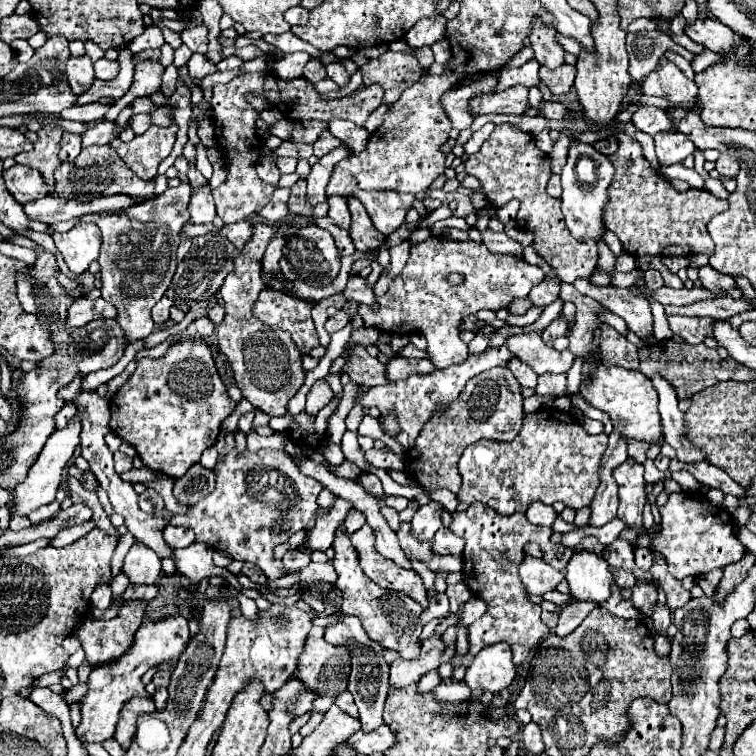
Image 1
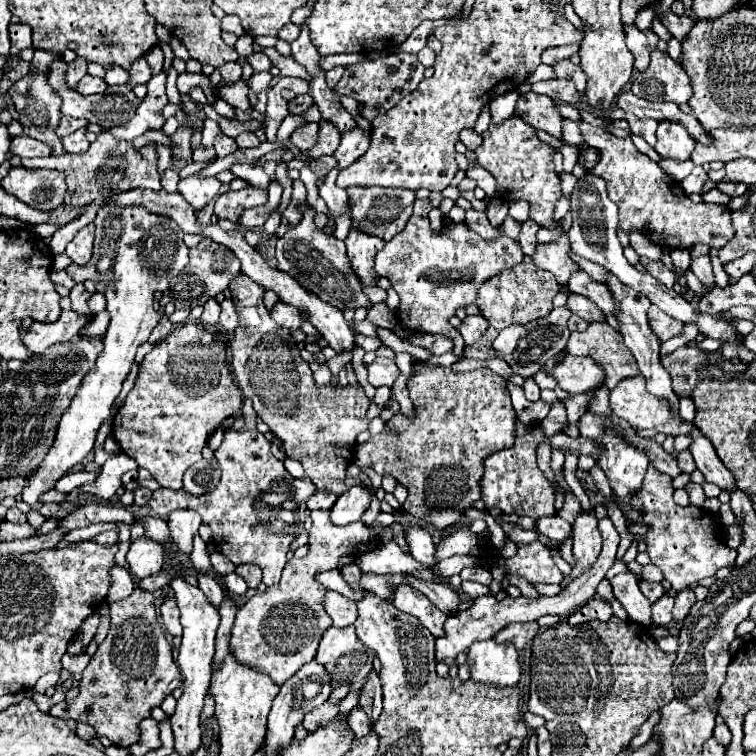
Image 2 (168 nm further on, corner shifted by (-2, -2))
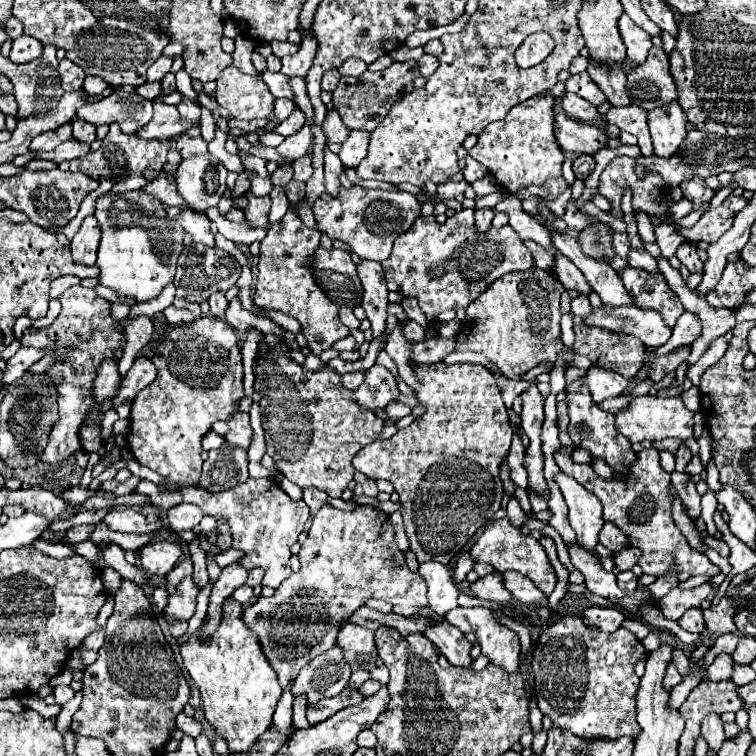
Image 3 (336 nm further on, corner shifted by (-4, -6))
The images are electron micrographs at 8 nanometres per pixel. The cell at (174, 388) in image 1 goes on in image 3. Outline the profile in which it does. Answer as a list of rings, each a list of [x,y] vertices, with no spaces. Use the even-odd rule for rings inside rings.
[[[198,317],[188,325],[174,325],[168,327],[164,339],[160,341],[152,363],[156,365],[158,377],[138,391],[132,411],[130,411],[130,425],[126,433],[126,443],[134,459],[164,479],[178,485],[178,489],[186,489],[198,483],[202,471],[202,439],[206,431],[212,429],[212,423],[220,419],[230,419],[234,415],[238,401],[244,397],[242,391],[242,355],[238,349],[238,335],[234,329],[216,317]]]

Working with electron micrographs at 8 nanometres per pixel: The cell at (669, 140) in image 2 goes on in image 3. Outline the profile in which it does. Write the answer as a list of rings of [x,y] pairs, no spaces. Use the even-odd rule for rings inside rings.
[[[678,101],[648,111],[648,127],[654,143],[654,155],[664,159],[676,155],[680,143],[686,139],[686,121],[686,113],[682,111]]]

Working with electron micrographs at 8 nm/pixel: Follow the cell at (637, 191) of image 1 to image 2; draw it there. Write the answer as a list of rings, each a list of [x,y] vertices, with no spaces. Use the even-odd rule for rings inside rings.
[[[580,123],[580,129],[586,143],[600,151],[600,161],[592,169],[592,175],[608,181],[608,197],[618,205],[618,227],[622,231],[632,233],[640,229],[648,239],[670,249],[690,249],[696,243],[708,243],[720,249],[732,239],[732,211],[726,205],[690,201],[680,183],[666,175],[656,161],[640,153],[630,137],[618,139],[588,123]],[[644,223],[650,223],[650,229],[644,229]]]

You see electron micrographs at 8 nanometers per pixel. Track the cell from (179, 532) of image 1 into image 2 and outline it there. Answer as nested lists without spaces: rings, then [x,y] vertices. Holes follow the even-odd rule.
[[[180,509],[180,511],[170,513],[170,517],[168,517],[170,537],[182,553],[192,551],[192,537],[198,531],[200,523],[202,523],[202,517],[196,511]]]

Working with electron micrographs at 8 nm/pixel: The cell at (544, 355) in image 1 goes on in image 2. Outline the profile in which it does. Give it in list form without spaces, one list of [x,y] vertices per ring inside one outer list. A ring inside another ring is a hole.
[[[566,355],[564,361],[556,363],[550,375],[554,375],[558,385],[570,395],[594,391],[604,385],[606,377],[604,369],[596,365],[596,361],[592,361],[590,357],[572,357],[572,355]]]

